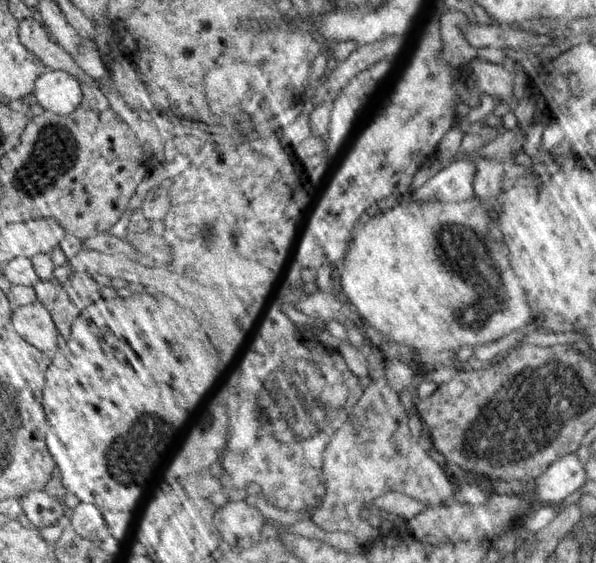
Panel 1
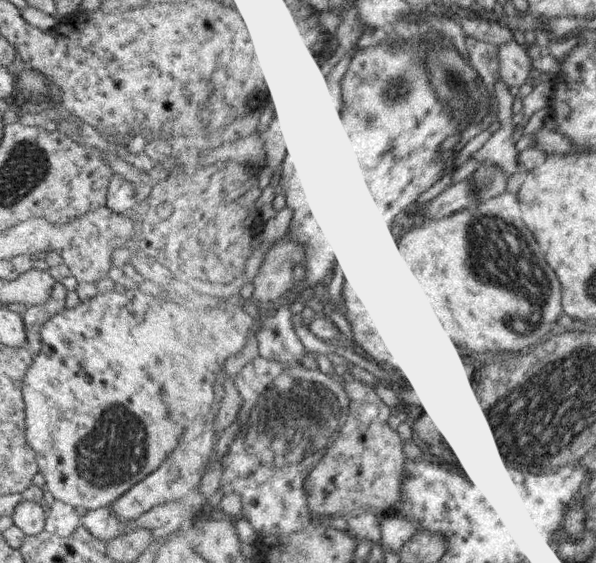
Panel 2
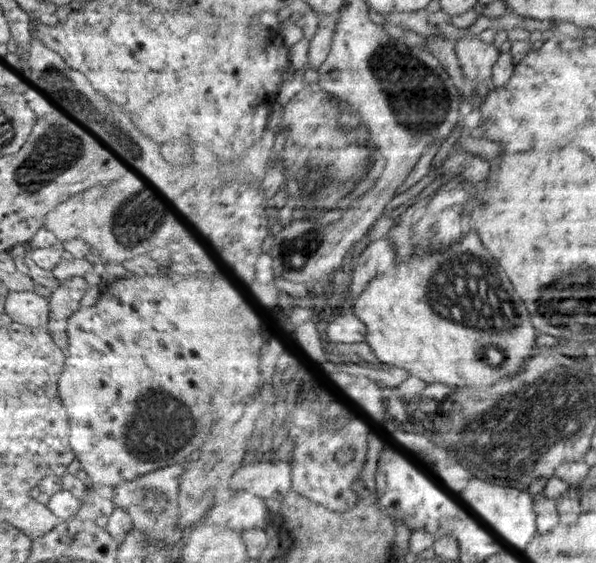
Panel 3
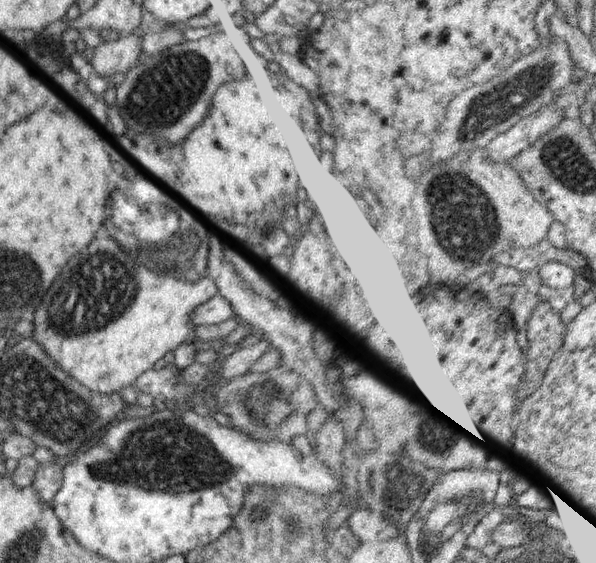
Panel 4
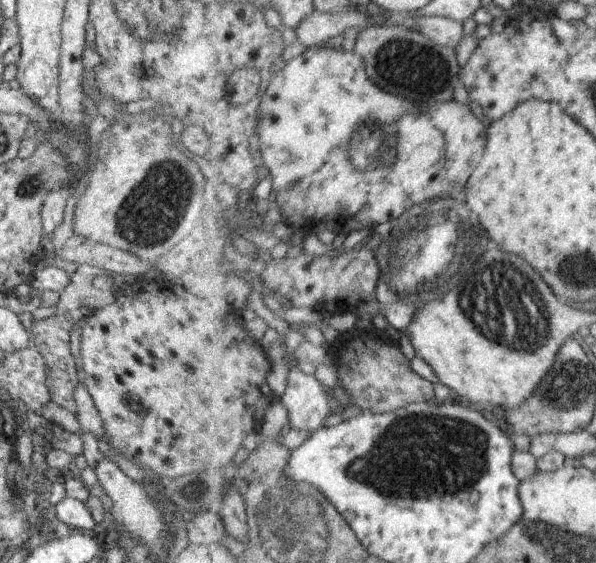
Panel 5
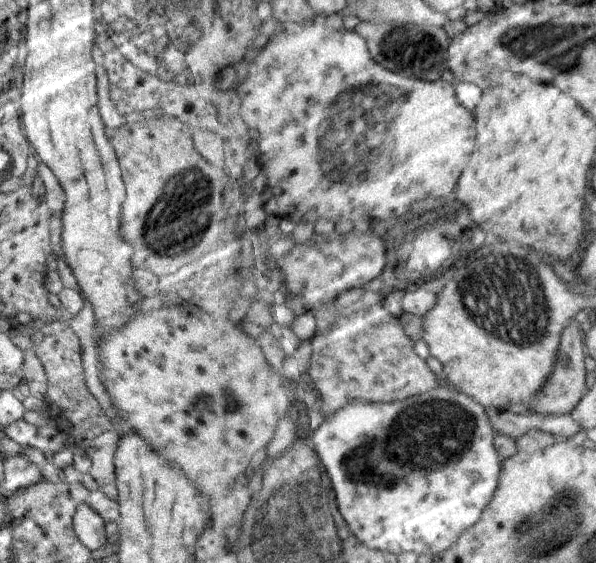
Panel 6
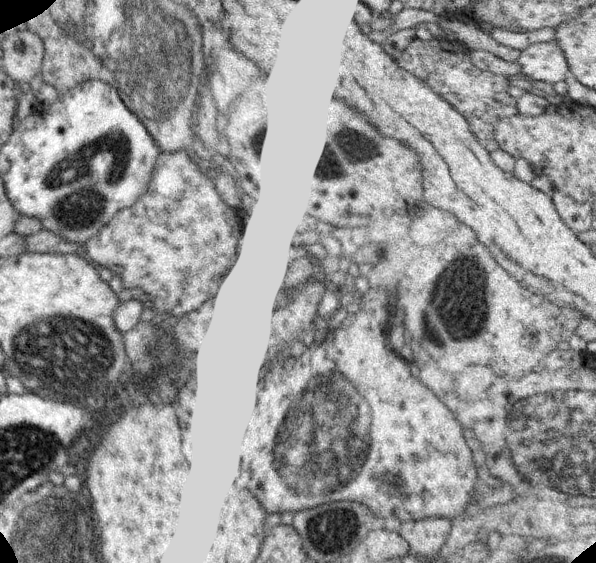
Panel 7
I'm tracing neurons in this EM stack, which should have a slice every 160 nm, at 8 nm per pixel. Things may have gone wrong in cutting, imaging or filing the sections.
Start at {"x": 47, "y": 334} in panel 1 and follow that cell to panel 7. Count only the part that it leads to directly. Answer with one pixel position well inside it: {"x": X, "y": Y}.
{"x": 546, "y": 61}

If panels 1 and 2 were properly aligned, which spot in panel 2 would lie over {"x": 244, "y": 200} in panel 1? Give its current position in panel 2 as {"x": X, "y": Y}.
{"x": 205, "y": 205}

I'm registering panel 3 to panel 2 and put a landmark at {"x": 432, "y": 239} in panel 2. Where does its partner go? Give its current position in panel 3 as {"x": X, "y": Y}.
{"x": 391, "y": 271}

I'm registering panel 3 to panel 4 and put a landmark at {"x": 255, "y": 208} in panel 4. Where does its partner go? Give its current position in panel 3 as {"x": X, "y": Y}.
{"x": 303, "y": 207}

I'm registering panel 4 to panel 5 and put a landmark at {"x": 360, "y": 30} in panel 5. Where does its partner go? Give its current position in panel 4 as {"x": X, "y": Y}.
{"x": 223, "y": 43}

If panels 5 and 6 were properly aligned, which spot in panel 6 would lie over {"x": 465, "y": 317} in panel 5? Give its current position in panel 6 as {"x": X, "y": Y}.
{"x": 460, "y": 302}

